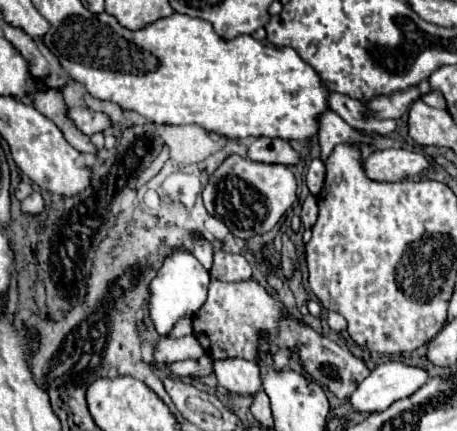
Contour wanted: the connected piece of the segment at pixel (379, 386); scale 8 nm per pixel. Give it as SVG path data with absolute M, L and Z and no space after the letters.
M384 362L352 394L352 408L358 412L382 412L396 400L412 396L428 382L430 374L422 366L404 362Z

